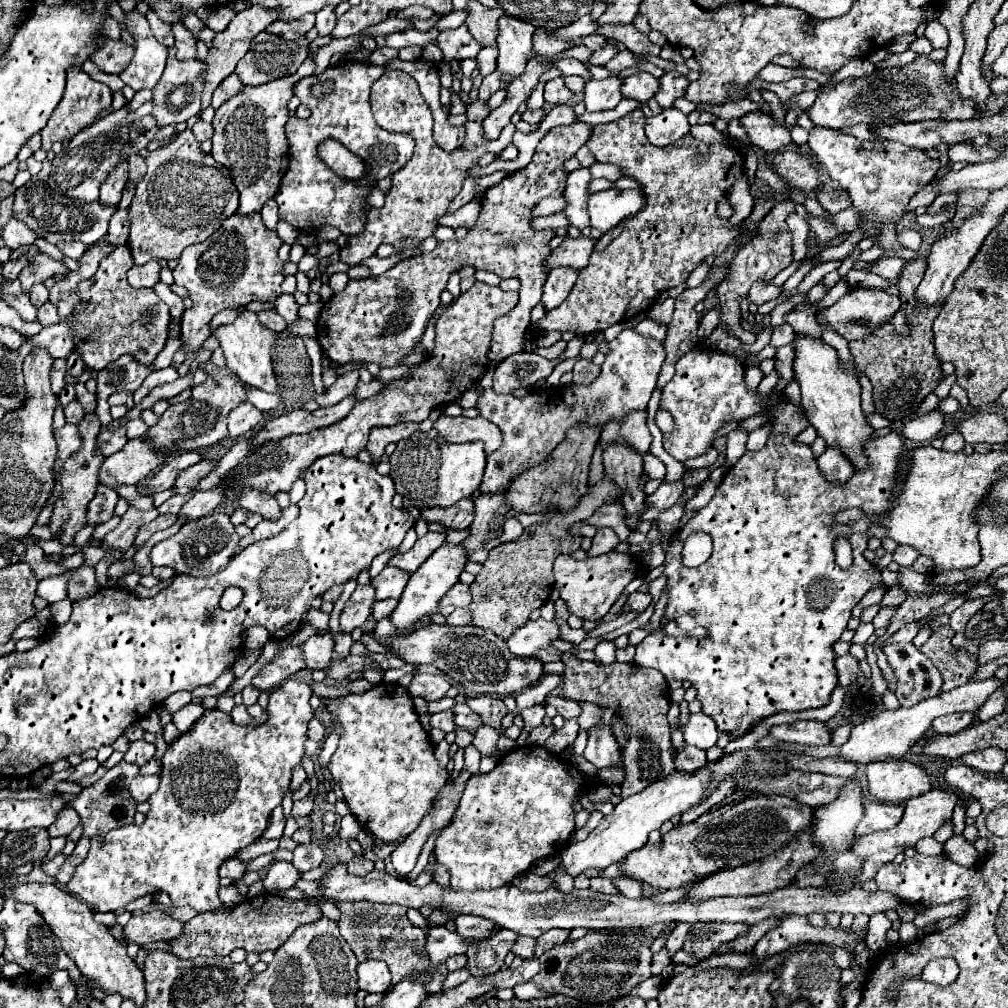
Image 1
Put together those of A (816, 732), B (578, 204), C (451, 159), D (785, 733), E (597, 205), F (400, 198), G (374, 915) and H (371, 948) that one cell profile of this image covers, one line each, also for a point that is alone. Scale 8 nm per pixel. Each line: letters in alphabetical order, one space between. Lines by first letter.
A D
B
C F
E
G H

